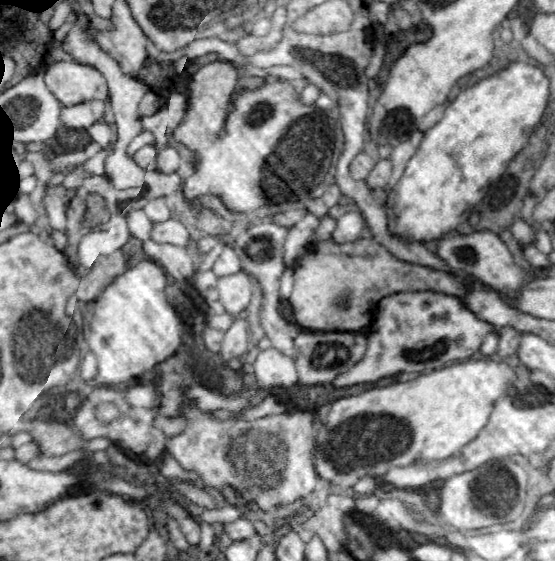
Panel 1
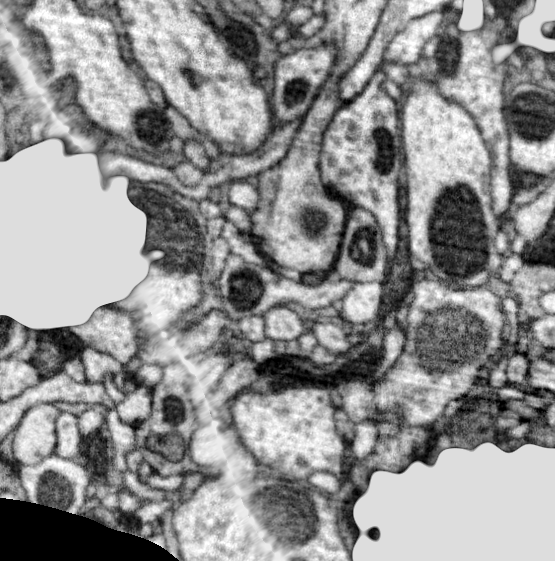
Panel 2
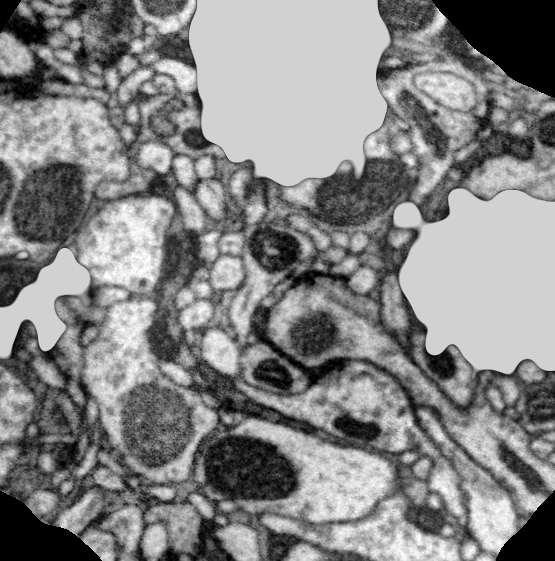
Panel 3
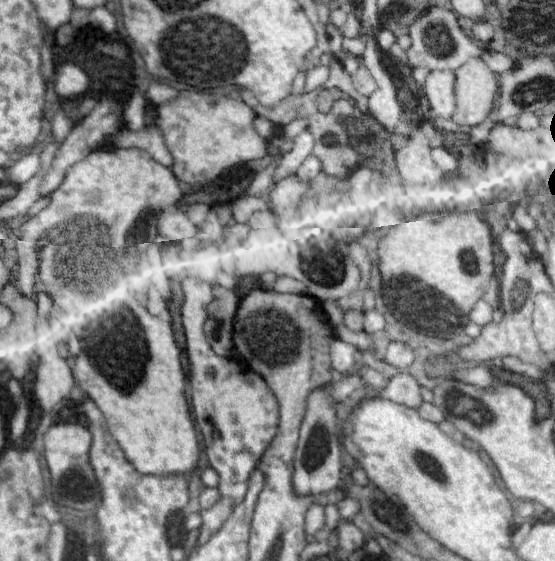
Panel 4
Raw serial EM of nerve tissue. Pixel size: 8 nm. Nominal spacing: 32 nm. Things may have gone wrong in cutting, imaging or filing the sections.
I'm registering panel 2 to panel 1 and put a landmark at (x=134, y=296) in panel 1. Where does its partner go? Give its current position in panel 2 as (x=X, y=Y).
(x=263, y=424)

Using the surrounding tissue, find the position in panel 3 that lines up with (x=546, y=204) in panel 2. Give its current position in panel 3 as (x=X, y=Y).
(x=250, y=560)

